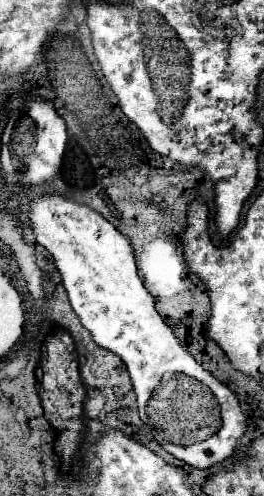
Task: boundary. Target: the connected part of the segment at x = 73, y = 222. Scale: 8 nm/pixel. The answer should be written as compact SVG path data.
M59 192L43 194L31 200L29 224L33 228L37 244L47 248L55 258L71 306L83 326L91 332L93 340L101 348L107 348L113 354L121 356L121 360L127 364L137 394L139 416L151 428L153 438L161 444L161 448L195 468L209 468L231 458L235 454L235 446L247 432L247 420L239 408L239 402L225 384L221 384L211 372L207 372L179 344L173 330L163 322L163 318L155 310L153 296L147 292L143 280L137 274L129 240L121 232L117 232L117 228L99 212L71 198L65 198Z

